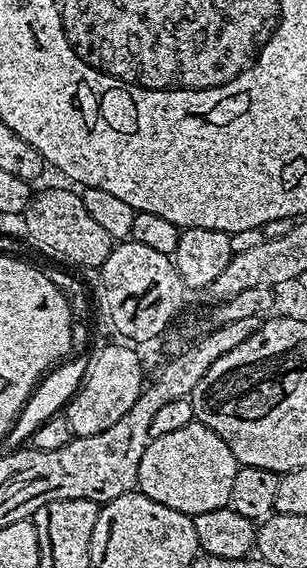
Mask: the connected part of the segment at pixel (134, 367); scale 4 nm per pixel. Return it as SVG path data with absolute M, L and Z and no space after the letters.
M119 345L123 346L103 346L88 353L83 380L65 407L65 417L74 437L97 436L97 432L113 428L113 424L117 424L117 420L121 420L121 416L137 404L139 393L145 385L143 366L138 356L130 350L130 345Z

